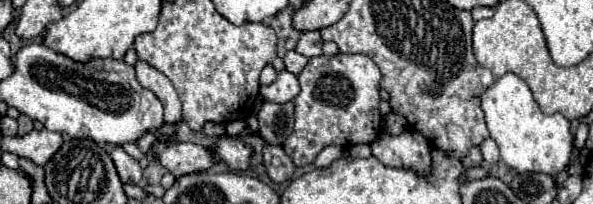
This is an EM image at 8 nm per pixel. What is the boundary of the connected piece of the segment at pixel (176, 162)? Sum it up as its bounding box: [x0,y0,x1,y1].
[153,142,217,176]

